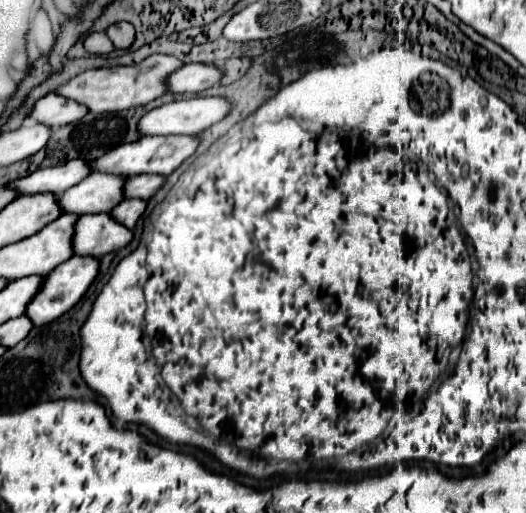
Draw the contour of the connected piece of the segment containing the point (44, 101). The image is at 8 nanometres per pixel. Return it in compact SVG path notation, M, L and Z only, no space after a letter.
M47 94L39 98L39 102L35 102L35 106L29 112L29 118L45 126L59 128L59 126L81 120L85 114L87 114L85 106L57 94Z

